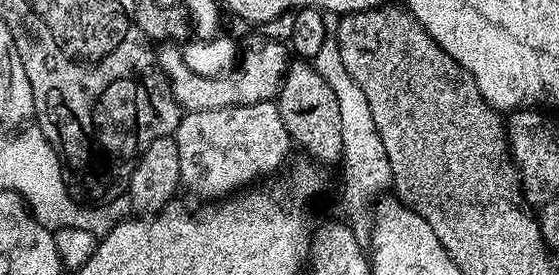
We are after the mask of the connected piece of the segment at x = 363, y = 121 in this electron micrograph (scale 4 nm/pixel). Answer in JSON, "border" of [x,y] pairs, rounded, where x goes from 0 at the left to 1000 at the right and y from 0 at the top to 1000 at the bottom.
{"border":[[[585,127],[576,175],[560,218],[562,244],[574,280],[599,335],[606,371],[606,425],[612,429],[614,556],[610,636],[614,644],[614,687],[603,745],[601,800],[610,807],[635,855],[646,895],[658,895],[662,855],[667,844],[667,745],[674,720],[701,676],[703,633],[685,535],[683,502],[671,469],[669,433],[664,425],[664,389],[649,324],[628,280],[628,265],[615,247],[614,207],[608,204],[606,164],[601,131]]]}

